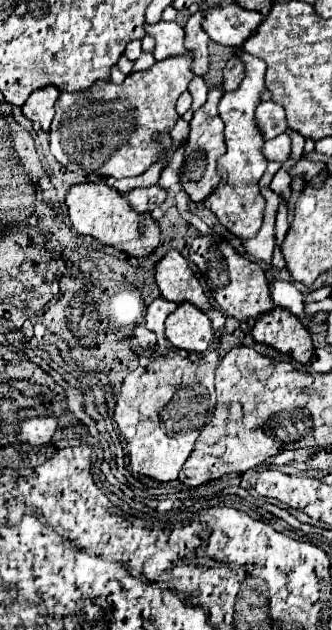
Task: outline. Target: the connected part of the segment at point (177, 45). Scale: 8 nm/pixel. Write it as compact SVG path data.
M160 21L156 25L144 25L144 27L146 27L146 33L156 39L156 49L154 49L156 61L164 61L168 57L176 57L176 55L186 53L182 25Z

